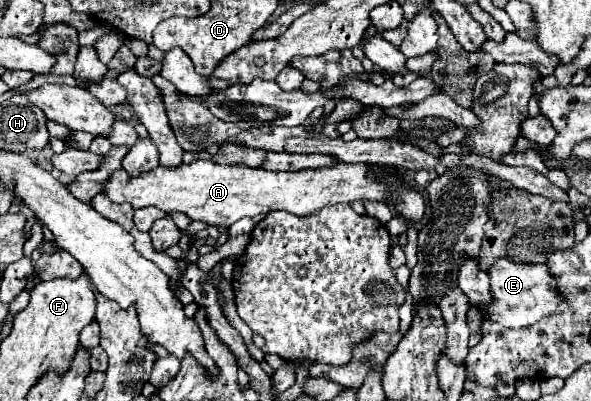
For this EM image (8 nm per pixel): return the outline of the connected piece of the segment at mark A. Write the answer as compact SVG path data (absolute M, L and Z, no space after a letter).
M193 161L189 165L179 165L177 169L161 169L161 165L141 177L129 177L123 169L113 173L109 185L105 185L105 195L109 195L115 203L129 201L133 209L141 209L147 205L159 207L165 213L181 211L191 221L205 221L211 225L231 227L235 221L243 217L267 215L271 211L287 211L297 217L309 217L321 211L323 207L339 205L339 203L353 203L353 201L383 201L387 203L393 193L393 183L383 179L369 179L367 177L369 165L367 163L337 163L333 167L317 167L317 169L301 169L301 171L265 171L265 169L251 169L245 165L217 165L213 161Z

